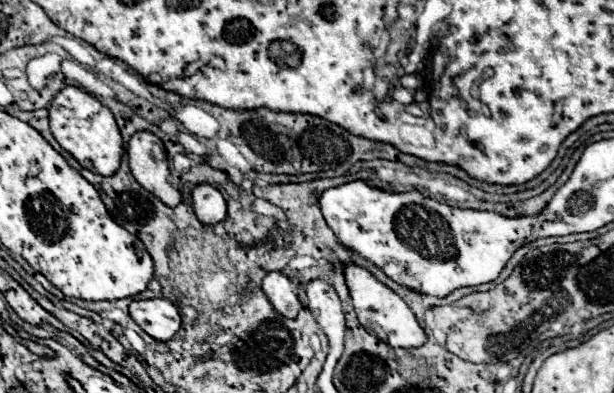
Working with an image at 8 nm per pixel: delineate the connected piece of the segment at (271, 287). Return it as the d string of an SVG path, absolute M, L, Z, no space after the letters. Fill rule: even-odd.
M272 271L264 277L262 281L262 291L268 297L270 305L288 319L296 319L298 311L300 311L300 301L296 295L296 285L282 273Z

